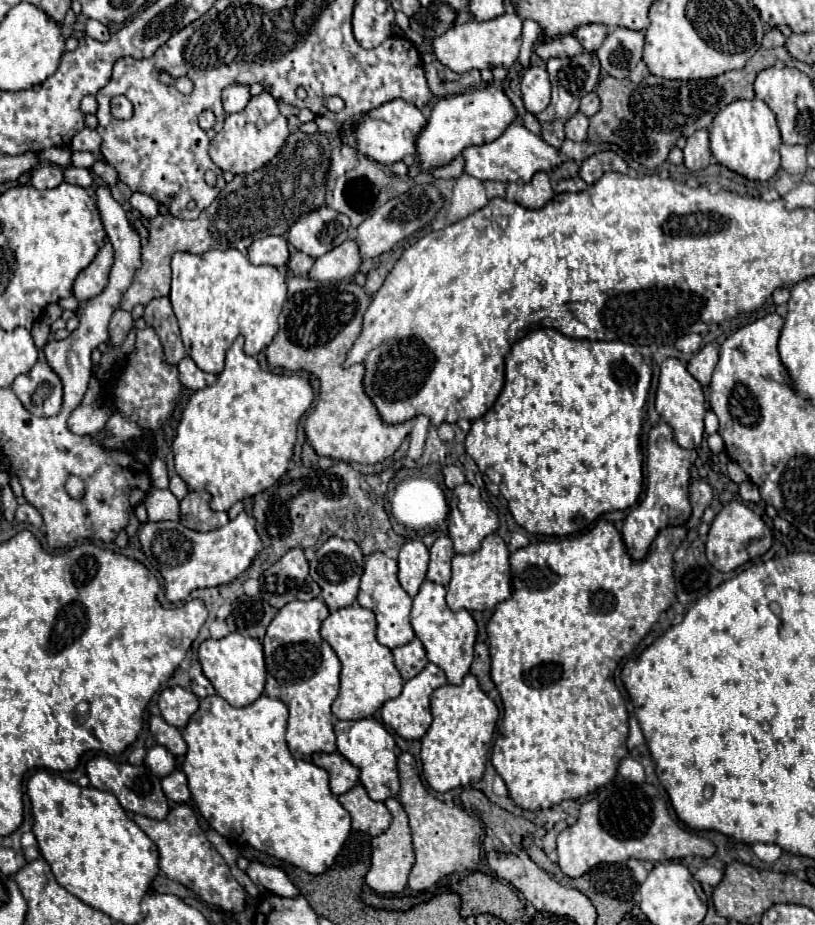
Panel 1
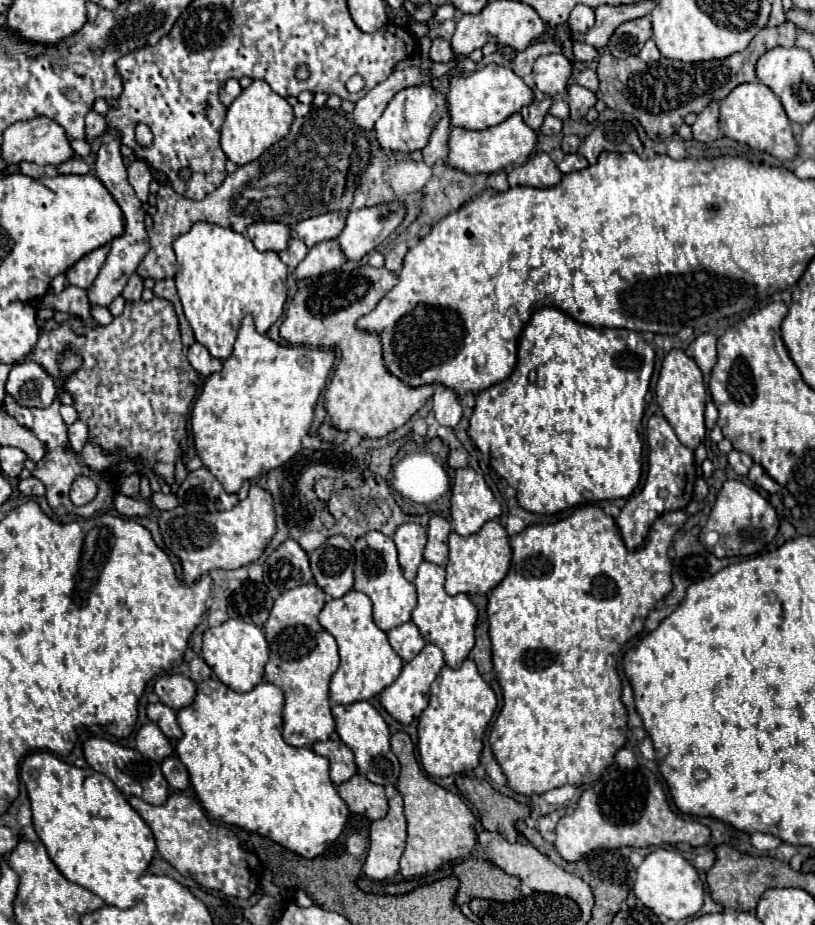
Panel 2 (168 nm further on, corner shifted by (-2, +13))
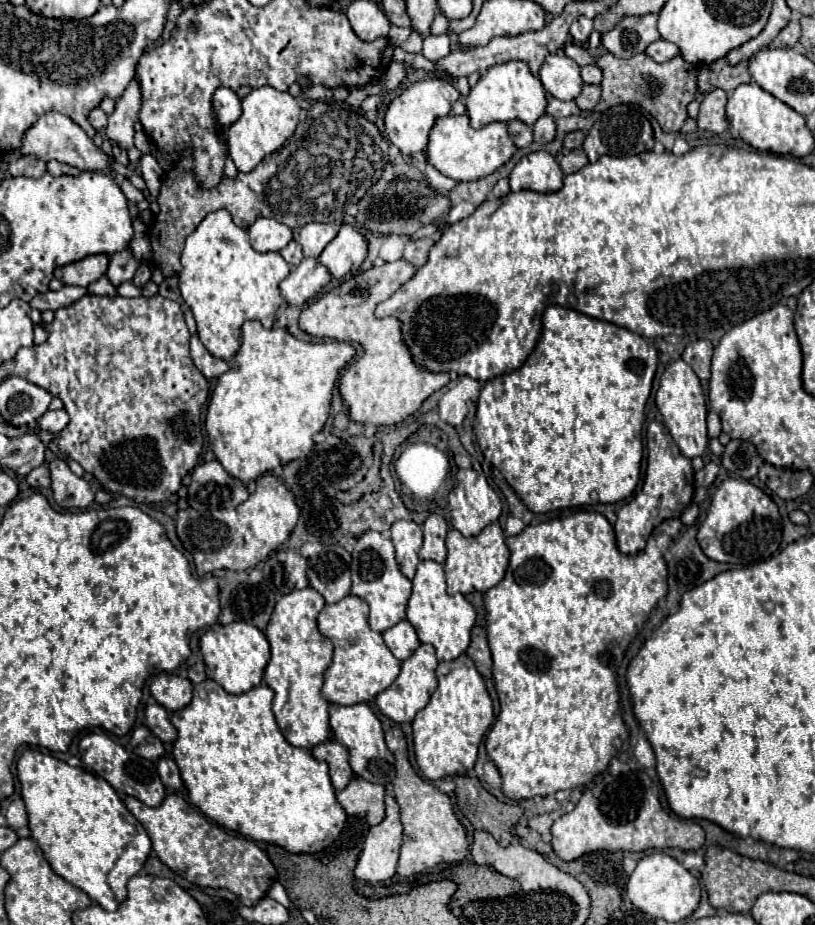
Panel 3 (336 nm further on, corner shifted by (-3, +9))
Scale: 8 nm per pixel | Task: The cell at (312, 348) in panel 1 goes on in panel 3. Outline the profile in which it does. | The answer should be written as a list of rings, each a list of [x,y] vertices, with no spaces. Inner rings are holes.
[[[400,258],[396,262],[386,262],[382,266],[374,266],[362,274],[356,274],[354,278],[340,282],[332,292],[324,294],[322,298],[318,298],[316,302],[312,302],[300,316],[300,328],[316,338],[332,338],[332,340],[352,340],[358,342],[362,346],[362,356],[356,356],[344,376],[340,378],[340,394],[344,398],[344,402],[348,404],[350,410],[350,418],[362,424],[374,424],[374,426],[394,426],[400,424],[404,418],[408,418],[410,414],[414,414],[422,402],[436,390],[440,390],[442,386],[446,386],[450,382],[450,374],[448,372],[430,372],[426,368],[422,368],[420,364],[414,362],[412,352],[408,350],[408,346],[402,340],[402,330],[400,330],[400,320],[398,318],[376,318],[374,316],[374,308],[382,302],[388,300],[390,294],[394,294],[404,282],[408,282],[412,276],[416,274],[416,268],[412,262]]]

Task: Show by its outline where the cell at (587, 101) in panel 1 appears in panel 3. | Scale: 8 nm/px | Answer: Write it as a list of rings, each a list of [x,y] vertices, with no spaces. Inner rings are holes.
[[[588,64],[582,68],[582,80],[586,84],[600,84],[602,82],[602,70],[596,64]]]

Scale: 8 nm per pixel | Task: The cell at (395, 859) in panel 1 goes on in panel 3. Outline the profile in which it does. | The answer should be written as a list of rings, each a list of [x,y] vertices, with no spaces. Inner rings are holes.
[[[386,796],[386,818],[378,824],[378,826],[372,826],[366,840],[364,840],[364,846],[362,846],[362,852],[358,856],[358,862],[356,862],[356,868],[354,868],[354,876],[364,880],[364,882],[370,882],[370,884],[376,884],[376,882],[384,882],[388,878],[392,878],[396,874],[396,866],[398,866],[398,852],[400,852],[400,842],[402,842],[402,822],[400,822],[400,808],[394,800],[394,796]]]

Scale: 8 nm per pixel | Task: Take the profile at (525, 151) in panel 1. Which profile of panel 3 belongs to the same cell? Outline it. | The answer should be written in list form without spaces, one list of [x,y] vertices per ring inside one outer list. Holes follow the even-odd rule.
[[[448,114],[448,116],[436,118],[430,130],[426,162],[432,164],[440,174],[456,182],[472,182],[492,174],[496,168],[508,162],[514,152],[516,152],[516,146],[512,146],[512,138],[508,138],[508,130],[504,122],[492,122],[480,130],[474,130],[470,126],[468,114],[464,116]]]

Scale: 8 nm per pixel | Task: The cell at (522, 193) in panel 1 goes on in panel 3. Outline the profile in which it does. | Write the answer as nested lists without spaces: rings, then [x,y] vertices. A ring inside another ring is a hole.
[[[534,152],[524,156],[510,172],[510,188],[532,190],[532,192],[556,192],[560,190],[564,174],[550,152]]]

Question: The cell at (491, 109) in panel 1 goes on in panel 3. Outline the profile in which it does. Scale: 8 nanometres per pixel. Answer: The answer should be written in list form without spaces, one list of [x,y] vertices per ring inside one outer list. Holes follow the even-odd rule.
[[[510,60],[492,66],[486,74],[480,76],[478,84],[470,90],[466,98],[466,108],[470,114],[470,124],[474,128],[482,128],[490,122],[510,122],[520,120],[524,124],[534,124],[546,110],[546,90],[542,86],[542,80],[534,76],[526,62],[522,60]]]

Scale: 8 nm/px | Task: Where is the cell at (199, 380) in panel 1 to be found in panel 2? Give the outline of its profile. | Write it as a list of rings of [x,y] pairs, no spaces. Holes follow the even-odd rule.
[[[197,342],[189,348],[187,360],[189,360],[189,364],[191,364],[201,376],[209,376],[209,374],[213,374],[213,372],[219,372],[221,366],[223,366],[221,360],[213,358],[213,356],[207,352],[207,348],[201,346],[201,344],[197,344]]]

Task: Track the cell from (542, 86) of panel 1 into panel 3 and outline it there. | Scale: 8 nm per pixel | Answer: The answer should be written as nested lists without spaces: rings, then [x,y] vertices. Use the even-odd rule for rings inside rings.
[[[548,54],[540,68],[540,80],[546,92],[558,100],[574,100],[582,90],[580,66],[564,54]]]

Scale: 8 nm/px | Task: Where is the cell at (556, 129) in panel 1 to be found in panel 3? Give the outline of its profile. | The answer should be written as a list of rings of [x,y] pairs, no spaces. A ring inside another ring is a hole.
[[[548,114],[540,116],[538,122],[532,126],[532,130],[534,130],[534,142],[538,144],[548,144],[556,136],[556,124]]]

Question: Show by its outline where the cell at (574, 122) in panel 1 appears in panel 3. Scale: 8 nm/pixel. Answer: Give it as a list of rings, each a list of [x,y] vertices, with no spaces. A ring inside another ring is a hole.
[[[584,84],[580,96],[576,98],[576,104],[580,110],[592,110],[598,102],[600,102],[600,86],[592,86],[592,84]]]

